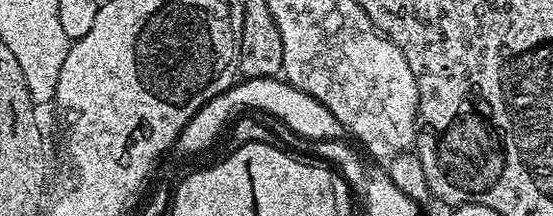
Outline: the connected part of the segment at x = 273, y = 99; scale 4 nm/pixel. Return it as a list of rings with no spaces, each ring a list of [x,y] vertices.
[[[248,78],[236,81],[235,85],[230,86],[223,94],[218,94],[213,100],[209,100],[203,105],[195,115],[185,124],[185,128],[179,133],[177,143],[178,149],[183,151],[189,148],[189,156],[195,156],[195,142],[207,142],[214,147],[218,143],[219,133],[227,126],[227,121],[234,116],[238,110],[250,112],[253,110],[264,110],[289,124],[289,128],[302,138],[312,138],[321,140],[322,138],[339,138],[341,127],[337,116],[321,104],[313,96],[301,92],[286,80],[274,78]]]

